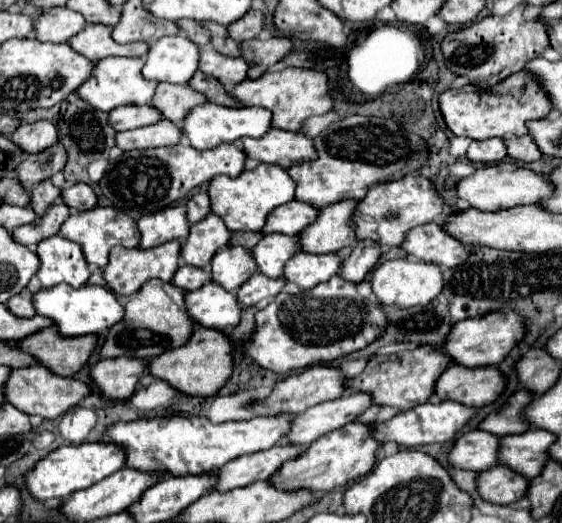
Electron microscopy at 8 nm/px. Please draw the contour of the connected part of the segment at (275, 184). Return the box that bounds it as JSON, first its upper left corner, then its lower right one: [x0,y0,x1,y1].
[209,165,295,231]

